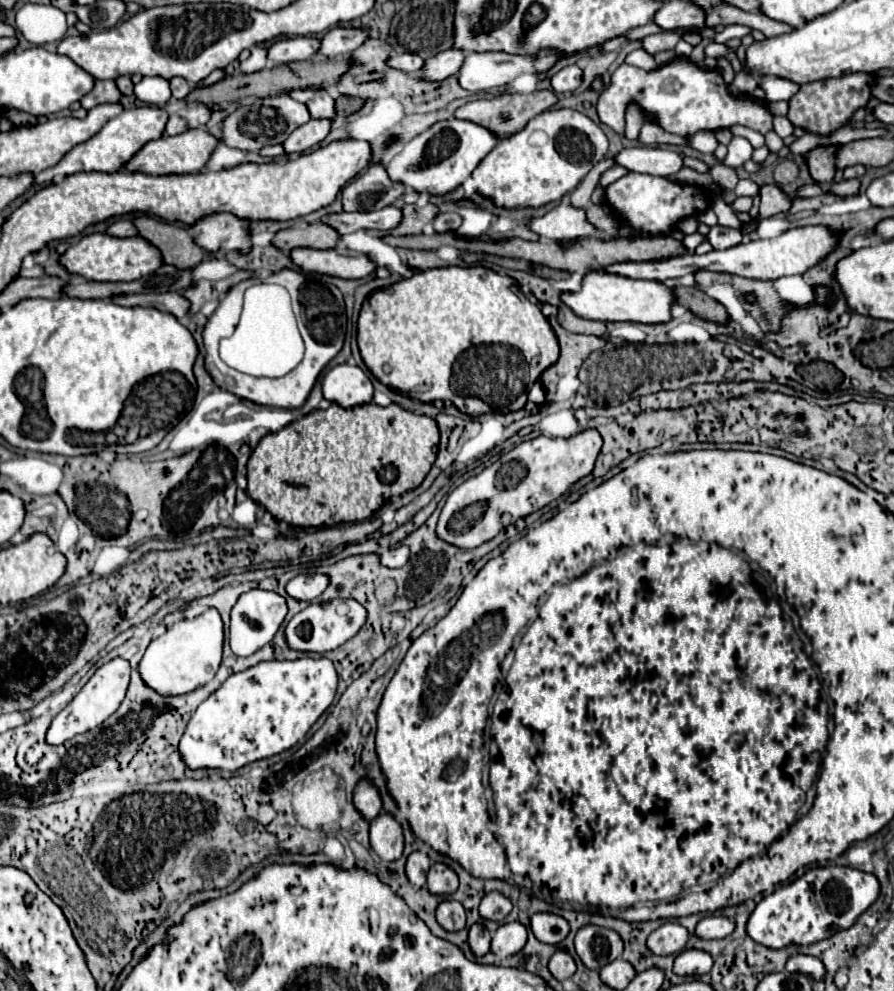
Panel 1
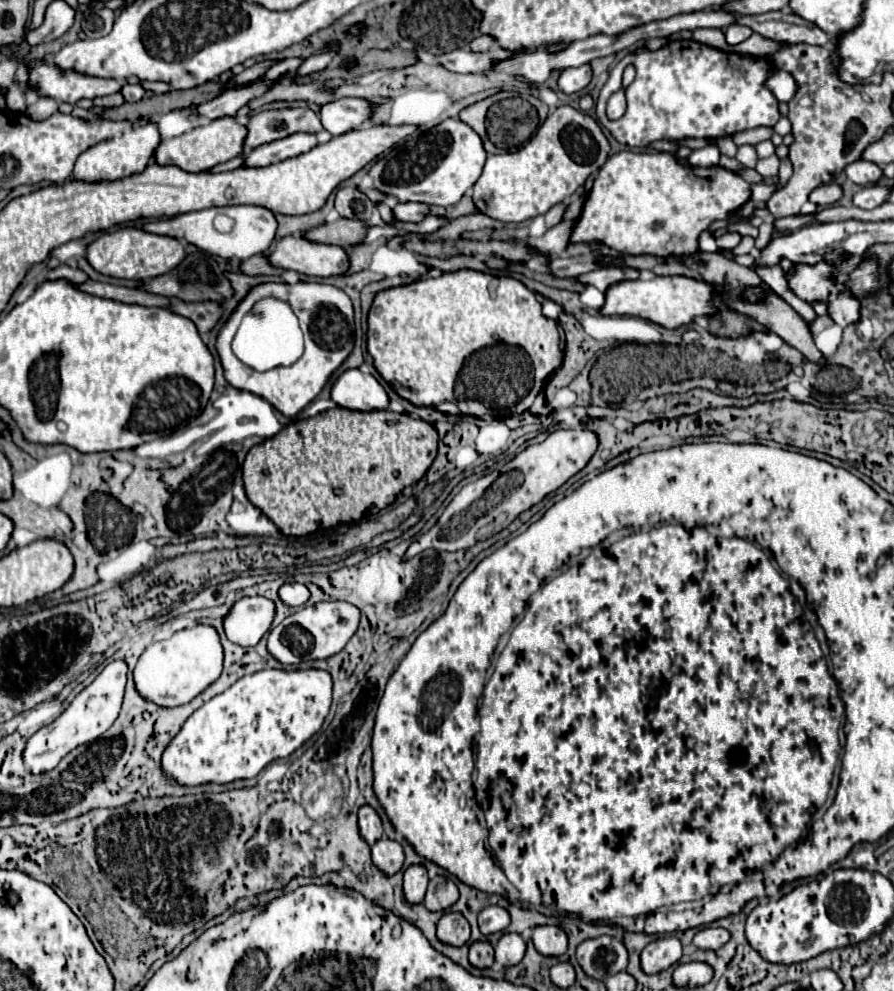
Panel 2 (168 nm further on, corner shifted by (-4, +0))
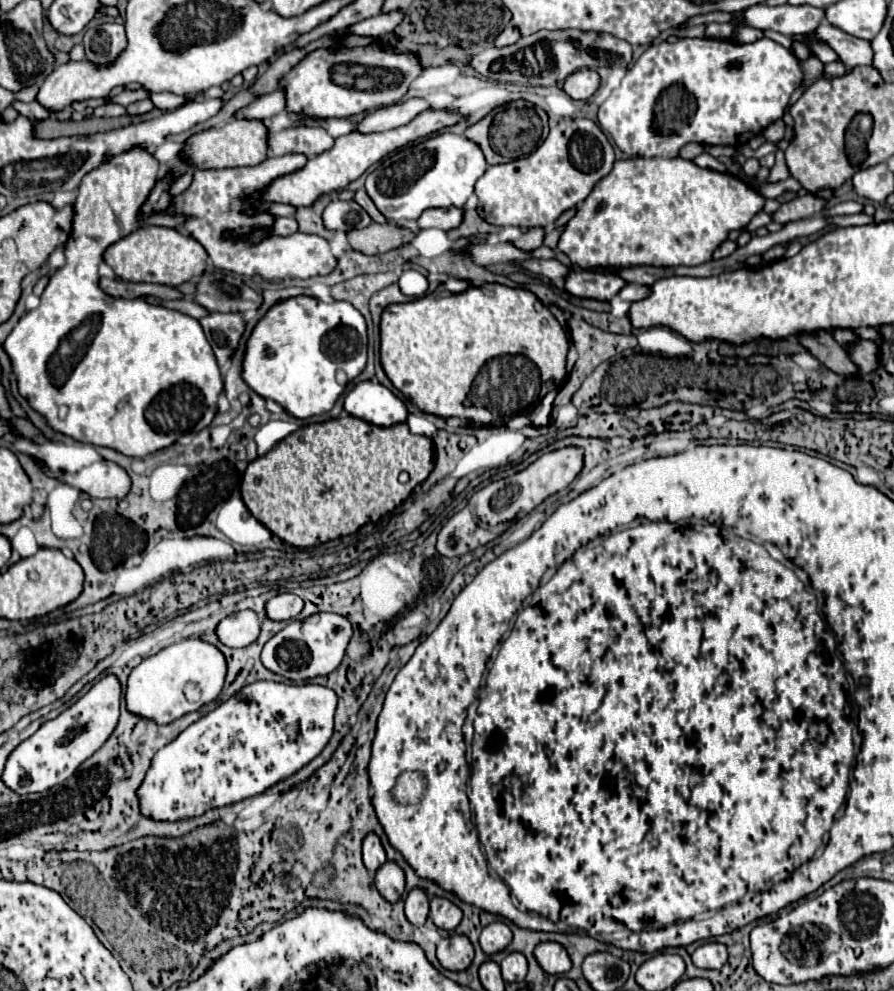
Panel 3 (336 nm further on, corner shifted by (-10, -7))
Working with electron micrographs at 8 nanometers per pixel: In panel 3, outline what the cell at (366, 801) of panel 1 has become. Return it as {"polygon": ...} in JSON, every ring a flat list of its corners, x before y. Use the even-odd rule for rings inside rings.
{"polygon":[[371,832,365,840,363,840,363,864,365,868,375,874,379,870,379,866,383,866,383,862,387,862,385,858,385,850,379,842,379,838]]}

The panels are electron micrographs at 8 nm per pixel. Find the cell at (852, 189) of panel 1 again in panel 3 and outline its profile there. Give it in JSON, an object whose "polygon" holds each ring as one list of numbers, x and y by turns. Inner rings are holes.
{"polygon":[[811,194,797,196,789,202,783,202,781,208,771,214,771,220,779,222,779,224,787,224,787,222,801,220,805,216,811,216,811,214,819,214,823,208,825,208,825,200,821,200,821,198,815,198]]}

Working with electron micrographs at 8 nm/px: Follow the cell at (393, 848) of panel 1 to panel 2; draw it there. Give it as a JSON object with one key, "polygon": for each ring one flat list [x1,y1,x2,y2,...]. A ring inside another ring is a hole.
{"polygon":[[381,837,373,847,371,847,371,853,373,853,373,863,385,871,387,875,393,875,397,873,401,867,403,867,403,847,401,843,393,841,393,839,387,839,387,837]]}

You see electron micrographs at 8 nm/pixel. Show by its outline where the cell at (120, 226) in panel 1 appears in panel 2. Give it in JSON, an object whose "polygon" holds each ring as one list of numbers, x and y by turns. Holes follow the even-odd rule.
{"polygon":[[235,205,235,207,211,207,205,211,193,211,193,213,185,213,185,215,177,215,173,219,165,219,165,221,149,221,141,227,147,233,155,233,155,235,165,235,165,237,173,237,179,241,187,241,211,255,223,257,223,259,249,259,253,255,265,253,275,237,275,229,277,229,277,221,275,215,265,209,265,207,257,207,257,205],[215,215,229,215,235,221,235,227,231,229,231,233,219,233,213,227,213,219]]}

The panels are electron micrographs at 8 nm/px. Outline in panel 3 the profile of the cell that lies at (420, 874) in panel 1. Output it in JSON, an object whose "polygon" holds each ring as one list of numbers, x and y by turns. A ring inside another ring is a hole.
{"polygon":[[415,888,405,898,405,916,413,926,423,926,429,916,429,898,425,890]]}

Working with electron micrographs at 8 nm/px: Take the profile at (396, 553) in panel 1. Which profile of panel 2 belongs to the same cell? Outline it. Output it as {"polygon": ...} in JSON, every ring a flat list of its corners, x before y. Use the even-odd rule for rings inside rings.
{"polygon":[[553,431,545,441,529,445,515,459,509,461,509,471,493,471,469,485,465,485,453,501,447,505,433,529,427,531,421,539,413,541,403,555,403,561,409,561,417,553,433,547,441,551,459,551,473,547,477,541,485,541,513,523,523,511,537,505,545,495,559,489,575,473,579,473,593,453,597,451,599,437,593,431]]}

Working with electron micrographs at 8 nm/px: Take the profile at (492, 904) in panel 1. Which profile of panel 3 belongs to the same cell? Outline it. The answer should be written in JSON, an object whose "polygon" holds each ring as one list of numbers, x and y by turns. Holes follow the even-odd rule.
{"polygon":[[493,922,487,928,483,928,481,938,479,938,479,944,481,944,481,950,485,954,493,956,493,954,505,950,511,944,511,938,513,938,513,934,511,934,511,930,509,930,507,924]]}

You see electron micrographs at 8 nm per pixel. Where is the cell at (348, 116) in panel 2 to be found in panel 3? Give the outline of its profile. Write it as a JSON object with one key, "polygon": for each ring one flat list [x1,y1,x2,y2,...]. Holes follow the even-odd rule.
{"polygon":[[409,98,403,102,397,102,393,106,379,108,377,112,365,116,359,124,355,124,355,130,359,132,383,132,391,128,399,128,407,122,411,122,417,114,429,108,429,102,423,98]]}

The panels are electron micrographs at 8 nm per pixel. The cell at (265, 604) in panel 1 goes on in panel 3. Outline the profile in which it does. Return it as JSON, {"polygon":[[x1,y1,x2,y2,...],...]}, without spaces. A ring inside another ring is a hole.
{"polygon":[[253,610,235,612,227,618,223,618,215,628,219,642,225,646,231,646,231,648,249,646,251,642,257,640,259,632,261,632,259,616]]}

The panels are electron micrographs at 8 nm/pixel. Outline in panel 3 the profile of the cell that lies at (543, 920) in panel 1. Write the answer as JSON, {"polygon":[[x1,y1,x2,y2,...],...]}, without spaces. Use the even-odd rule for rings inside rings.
{"polygon":[[543,942,535,948,535,958,543,972,547,974,565,974,571,968,571,960,563,946,557,942]]}

